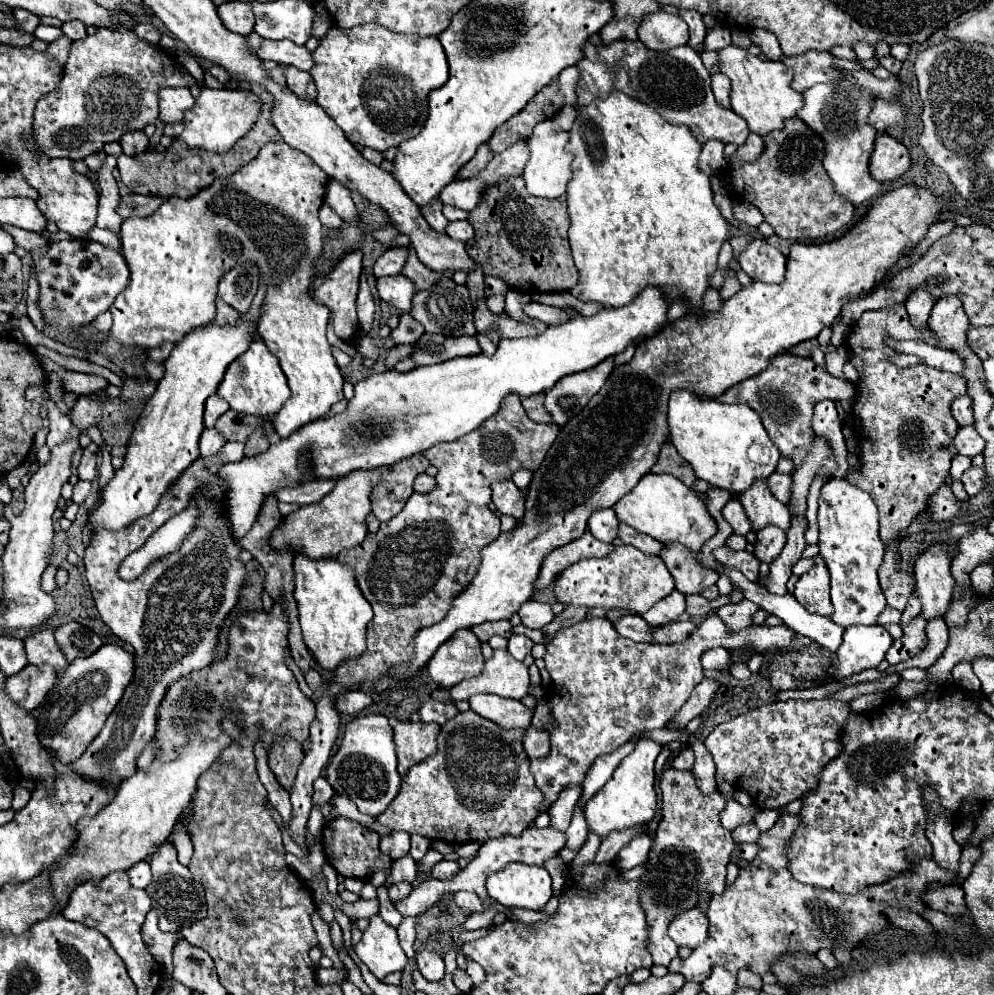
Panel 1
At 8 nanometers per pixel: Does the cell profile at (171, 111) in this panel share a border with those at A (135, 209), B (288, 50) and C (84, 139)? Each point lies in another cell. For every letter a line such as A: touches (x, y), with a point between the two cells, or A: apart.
A: apart
B: apart
C: touches (167, 86)

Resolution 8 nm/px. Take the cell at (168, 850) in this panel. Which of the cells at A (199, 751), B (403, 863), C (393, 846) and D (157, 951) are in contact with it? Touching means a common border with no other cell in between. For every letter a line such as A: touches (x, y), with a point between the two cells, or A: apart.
A: touches (156, 847)
B: apart
C: apart
D: touches (159, 926)

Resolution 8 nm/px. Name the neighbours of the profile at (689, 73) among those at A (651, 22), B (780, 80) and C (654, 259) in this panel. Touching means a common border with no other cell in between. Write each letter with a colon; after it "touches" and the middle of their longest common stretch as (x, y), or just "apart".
A: touches (659, 50)
B: touches (742, 118)
C: touches (647, 105)

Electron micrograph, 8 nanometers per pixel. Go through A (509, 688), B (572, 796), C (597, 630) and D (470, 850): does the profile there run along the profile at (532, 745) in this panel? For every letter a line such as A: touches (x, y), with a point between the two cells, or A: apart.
A: apart
B: apart
C: touches (549, 746)
D: apart

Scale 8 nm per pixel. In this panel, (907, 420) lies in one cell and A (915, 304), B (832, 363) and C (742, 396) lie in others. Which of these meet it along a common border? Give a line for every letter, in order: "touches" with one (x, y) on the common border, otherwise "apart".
A: touches (909, 319)
B: touches (847, 351)
C: touches (856, 391)

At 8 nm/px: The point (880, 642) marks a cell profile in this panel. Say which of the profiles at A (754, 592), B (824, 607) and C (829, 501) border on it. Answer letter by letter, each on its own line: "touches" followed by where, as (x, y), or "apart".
A: touches (842, 641)
B: apart
C: touches (861, 624)

